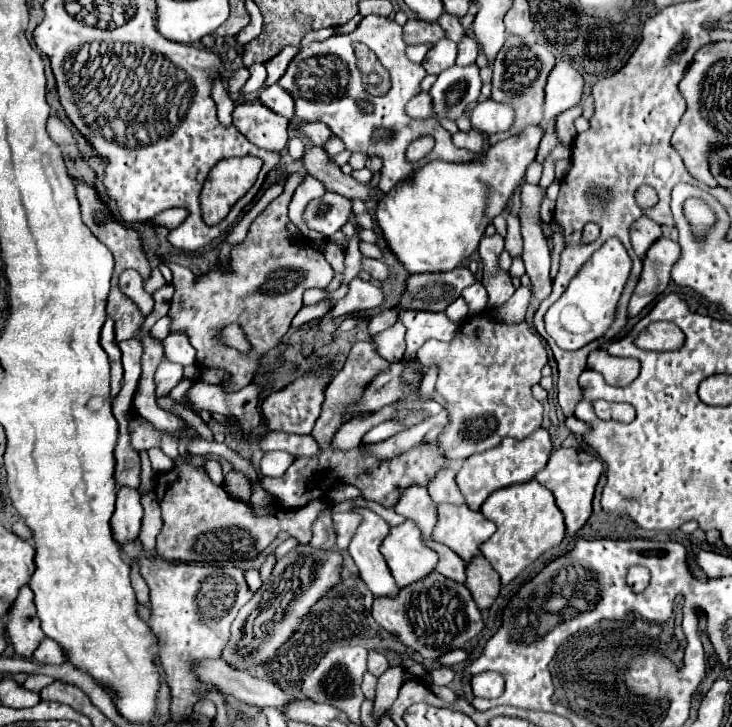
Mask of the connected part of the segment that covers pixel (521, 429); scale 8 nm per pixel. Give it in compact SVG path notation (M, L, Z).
M483 310L475 316L469 316L469 320L465 320L455 340L451 342L427 340L419 348L417 360L427 368L433 364L439 366L439 380L435 384L435 392L447 400L451 424L443 430L437 442L445 450L449 460L467 460L471 454L499 446L501 440L507 436L523 440L541 426L543 406L539 400L533 398L531 386L541 380L541 370L549 362L549 358L541 338L527 324L515 324L515 326L501 324L495 322L491 314Z

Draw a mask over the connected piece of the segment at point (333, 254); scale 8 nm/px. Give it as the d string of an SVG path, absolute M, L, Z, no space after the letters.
M325 242L323 252L325 252L327 262L329 262L331 268L335 270L335 278L333 278L331 284L325 288L325 290L329 290L329 292L333 292L333 290L337 290L337 288L341 286L339 282L343 280L343 260L345 260L345 250L343 250L343 246L337 244L337 242Z

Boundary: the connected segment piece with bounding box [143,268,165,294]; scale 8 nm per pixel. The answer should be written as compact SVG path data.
M153 268L153 272L151 272L151 276L143 282L143 288L145 288L145 292L149 292L149 294L153 294L159 286L163 286L165 284L165 280L163 280L163 276L161 276L161 272L157 270L157 268Z

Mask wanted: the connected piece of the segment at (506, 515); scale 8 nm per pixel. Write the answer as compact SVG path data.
M537 480L507 486L493 492L481 506L481 512L487 520L491 520L497 526L497 532L481 546L481 554L499 572L503 586L517 578L541 554L559 546L565 538L563 514L559 512L553 494L547 488L543 488Z

